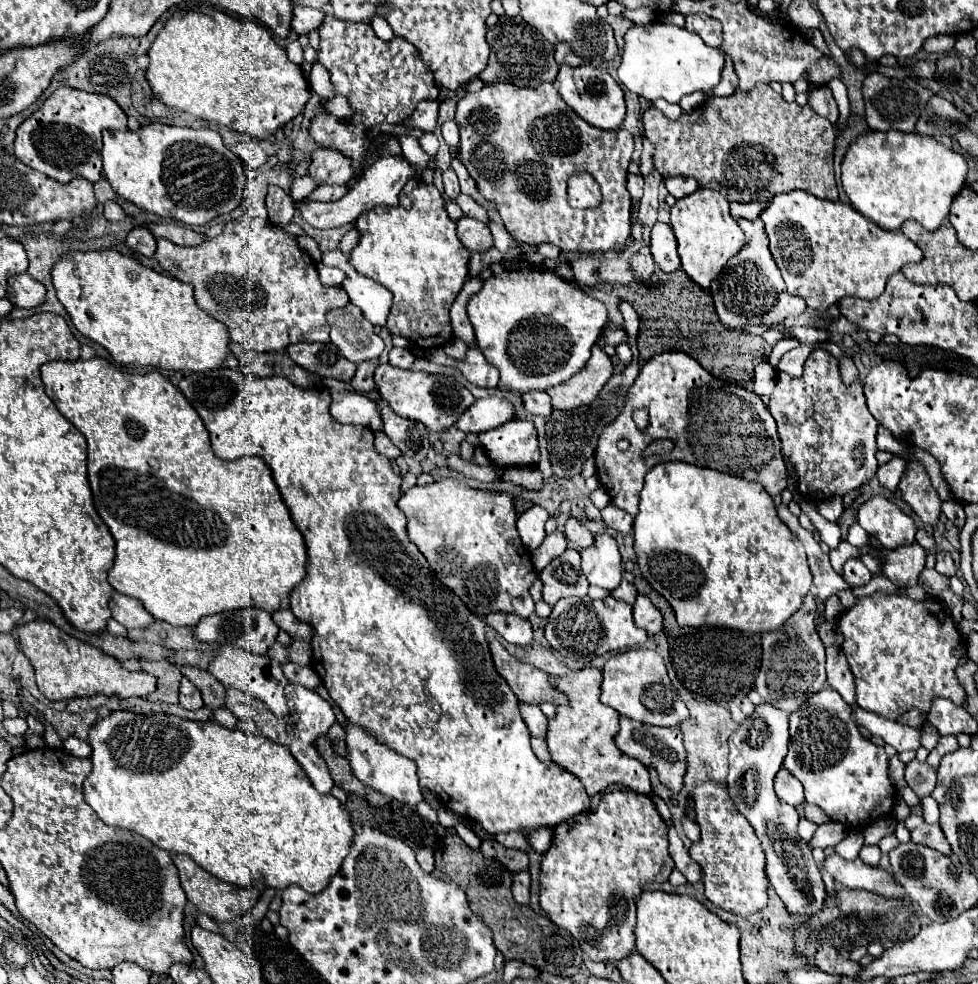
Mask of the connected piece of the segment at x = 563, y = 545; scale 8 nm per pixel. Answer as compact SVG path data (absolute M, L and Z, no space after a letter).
M553 531L545 537L545 541L531 553L533 557L533 565L537 571L541 571L551 559L555 557L561 557L567 549L567 541L565 541L565 535L561 531Z

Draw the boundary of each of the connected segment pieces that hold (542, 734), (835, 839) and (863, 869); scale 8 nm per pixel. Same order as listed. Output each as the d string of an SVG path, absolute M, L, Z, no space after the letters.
M521 703L521 715L523 715L523 721L527 723L527 727L529 727L529 731L531 731L533 737L547 739L549 721L547 721L547 717L541 713L541 709L537 705Z
M827 821L827 823L819 825L819 829L817 829L815 837L809 841L809 845L827 849L827 847L835 847L845 837L847 837L847 827L845 825L835 823L835 821Z
M831 855L825 857L823 869L847 889L877 891L879 895L885 897L901 897L903 893L903 889L899 889L899 885L889 877L887 871L879 867L869 867L861 859L845 861L839 855Z

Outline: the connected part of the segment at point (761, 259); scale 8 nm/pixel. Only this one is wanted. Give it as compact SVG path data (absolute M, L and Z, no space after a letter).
M759 219L755 221L737 221L739 227L745 233L745 245L743 249L729 261L727 269L715 279L715 285L711 285L711 295L715 301L717 315L721 323L729 329L739 329L743 323L751 325L771 325L779 323L783 317L789 315L801 315L805 311L803 297L787 293L779 267L775 265L771 253L769 253L769 241L763 229L763 223Z

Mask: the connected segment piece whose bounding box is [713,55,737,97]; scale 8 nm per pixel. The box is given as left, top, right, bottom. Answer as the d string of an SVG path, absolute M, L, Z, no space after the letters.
M725 55L725 69L723 69L723 77L719 81L719 85L713 87L713 95L721 95L721 97L727 97L735 91L737 87L737 73L733 69L733 61L729 55Z

